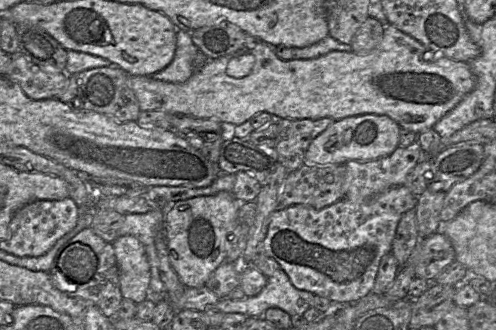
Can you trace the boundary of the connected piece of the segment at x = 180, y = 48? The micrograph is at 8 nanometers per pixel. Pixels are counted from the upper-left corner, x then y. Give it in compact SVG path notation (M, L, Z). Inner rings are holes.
M177 30L174 59L164 69L151 75L152 78L169 83L187 81L198 65L198 55L202 53L192 42L190 33Z

